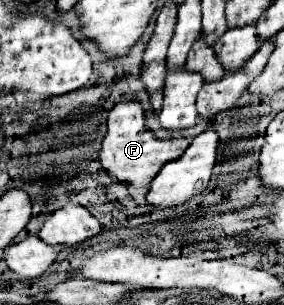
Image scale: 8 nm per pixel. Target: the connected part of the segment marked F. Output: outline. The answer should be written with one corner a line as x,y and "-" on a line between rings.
125,101
125,103
117,103
109,111
107,135
99,151
99,163
113,181
129,183
135,187
147,187
157,177
157,173
165,163
175,161
183,155
189,143
191,139
169,139
169,141
157,139
151,131
145,129
145,115
141,103

